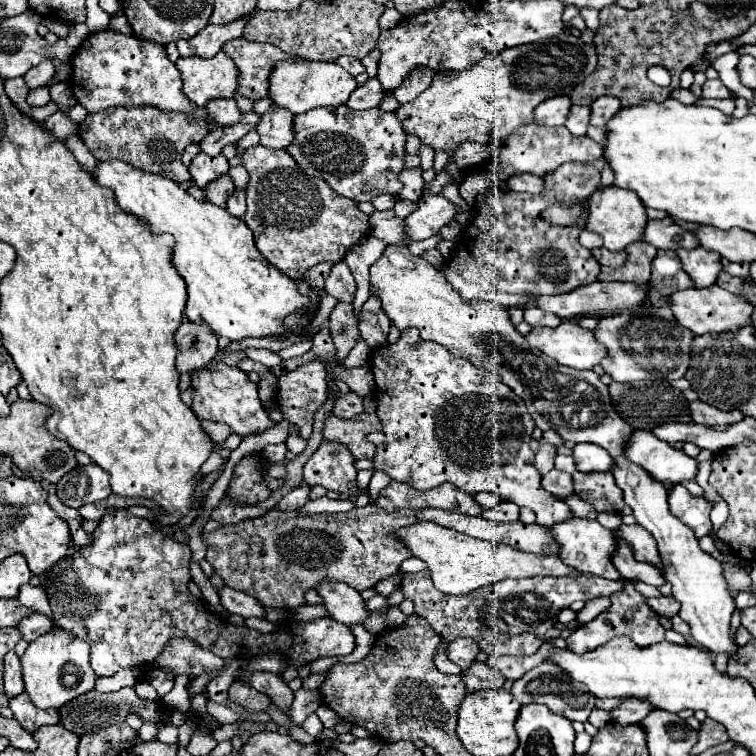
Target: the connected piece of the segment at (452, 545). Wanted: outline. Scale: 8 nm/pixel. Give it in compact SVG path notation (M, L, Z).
M417 522L395 532L395 538L403 540L407 550L423 560L431 572L433 584L445 594L467 594L481 586L495 584L505 578L533 578L533 576L571 576L577 570L563 564L559 556L541 556L517 552L507 544L493 544L487 540L471 538L461 532L443 528L435 522Z

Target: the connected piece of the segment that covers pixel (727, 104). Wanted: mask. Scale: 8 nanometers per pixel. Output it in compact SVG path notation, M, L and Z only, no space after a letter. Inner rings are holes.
M701 98L699 100L699 104L701 106L713 106L713 108L719 108L719 110L723 110L725 114L733 114L733 110L735 110L735 100L731 100L731 98L727 98L727 100L705 100L705 98Z

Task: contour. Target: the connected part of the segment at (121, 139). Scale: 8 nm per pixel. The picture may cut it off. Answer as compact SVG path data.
M151 106L139 108L107 108L97 114L87 114L79 124L79 136L99 160L123 160L151 174L161 174L173 182L191 180L189 170L181 162L181 154L189 144L199 144L207 136L205 120L185 118L183 112L163 112Z

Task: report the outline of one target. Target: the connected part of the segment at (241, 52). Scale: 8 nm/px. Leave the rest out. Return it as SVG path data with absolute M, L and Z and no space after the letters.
M235 38L223 46L223 52L235 62L239 70L237 92L249 100L267 98L269 76L275 62L287 58L287 54L271 44L249 42L245 38Z

